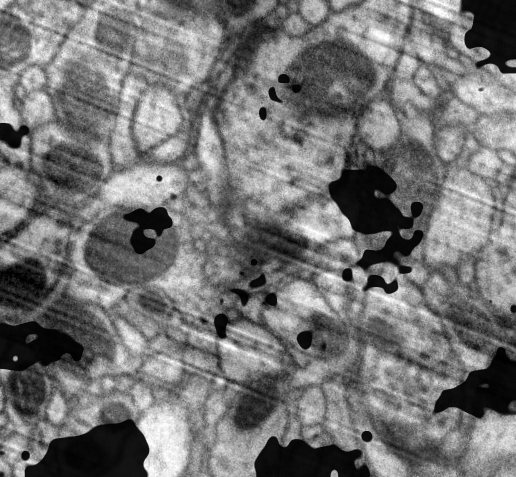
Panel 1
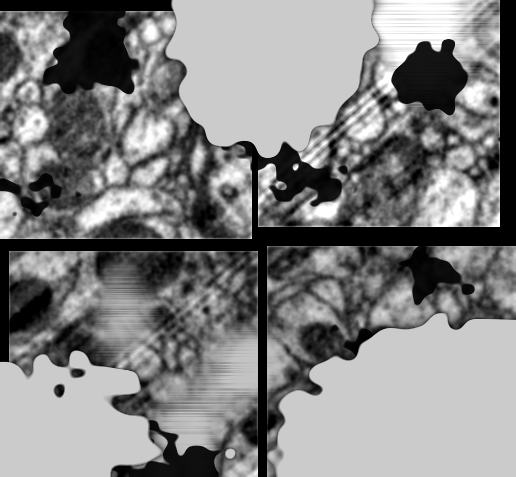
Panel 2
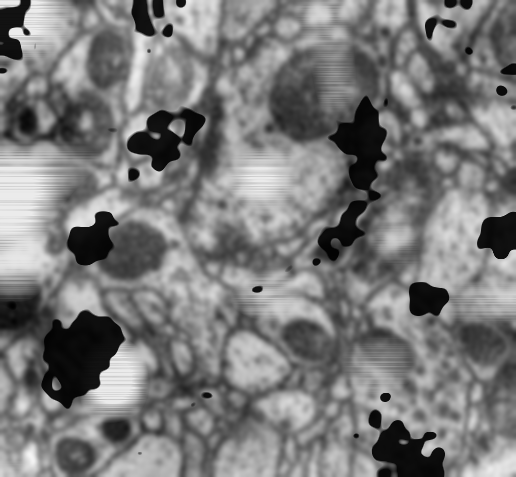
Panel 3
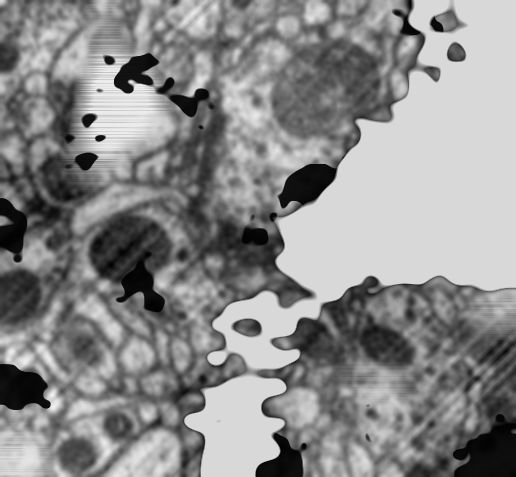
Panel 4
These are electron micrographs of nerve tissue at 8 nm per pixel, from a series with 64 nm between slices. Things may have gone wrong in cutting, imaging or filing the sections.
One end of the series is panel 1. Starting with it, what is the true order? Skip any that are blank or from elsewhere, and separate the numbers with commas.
1, 2, 4, 3

